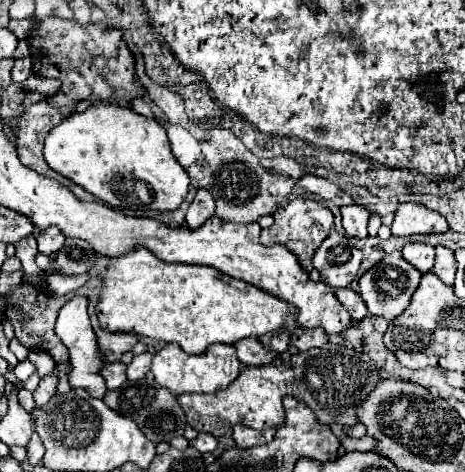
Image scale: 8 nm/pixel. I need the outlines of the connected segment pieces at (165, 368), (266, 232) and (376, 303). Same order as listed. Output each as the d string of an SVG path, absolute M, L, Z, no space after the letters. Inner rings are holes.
M164 344L154 356L152 374L160 386L168 388L176 396L186 394L186 392L212 394L212 392L224 390L230 382L234 382L238 378L240 360L232 346L214 346L214 350L210 350L210 354L192 356L192 354L186 354L178 344Z
M294 198L284 208L278 208L272 216L274 216L274 224L270 228L262 230L260 242L264 246L272 246L272 244L288 246L288 250L292 250L296 254L296 258L300 260L300 266L306 272L312 272L314 270L312 256L318 250L318 246L326 240L326 236L330 234L330 230L334 226L334 216L332 216L330 208L326 208L320 202L310 200L310 198Z
M392 252L382 262L378 262L378 266L372 266L368 272L362 274L362 278L358 282L360 296L362 296L370 314L382 316L388 322L392 322L398 314L402 314L410 306L410 298L416 292L420 278L422 278L420 270L416 270L410 262L406 262L400 252Z

